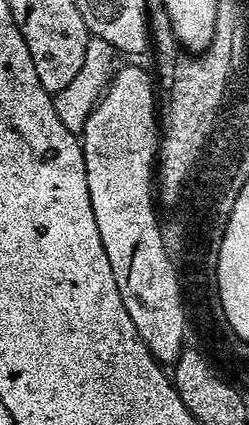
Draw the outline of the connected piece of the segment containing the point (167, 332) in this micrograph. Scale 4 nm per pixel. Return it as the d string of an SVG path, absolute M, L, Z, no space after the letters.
M123 66L112 73L110 83L103 91L103 97L98 104L91 109L91 115L85 120L81 131L81 145L83 147L83 159L87 169L89 180L89 196L93 204L93 216L97 220L97 232L101 232L101 244L105 244L105 256L109 256L109 264L113 268L113 280L117 280L117 288L121 292L121 300L125 304L125 312L129 312L129 320L133 320L133 328L141 336L143 343L151 350L151 355L160 364L173 364L185 349L183 337L189 330L189 323L183 319L183 310L179 310L179 290L175 290L175 278L171 278L171 266L167 266L167 258L163 258L163 246L159 246L159 232L155 230L155 223L161 220L160 216L151 218L151 198L147 198L147 166L151 166L151 157L157 151L157 102L155 104L155 90L151 87L151 78L139 66Z

